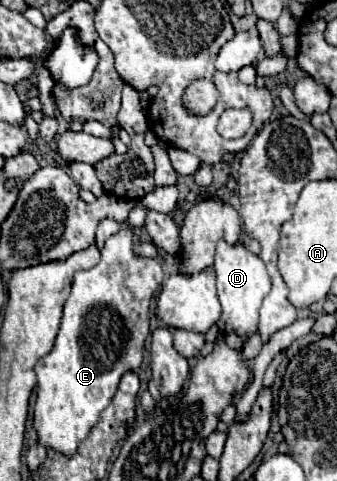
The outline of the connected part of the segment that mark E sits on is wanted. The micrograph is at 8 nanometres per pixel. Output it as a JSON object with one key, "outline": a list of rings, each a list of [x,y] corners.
{"outline":[[[122,228],[118,234],[110,236],[102,248],[102,258],[100,262],[90,268],[90,270],[82,270],[82,272],[76,272],[74,274],[74,280],[72,280],[72,292],[64,304],[64,316],[62,316],[62,322],[60,322],[60,330],[58,330],[58,336],[56,336],[56,342],[54,342],[54,348],[50,354],[42,356],[38,362],[36,362],[36,374],[38,374],[38,388],[36,388],[36,404],[34,404],[34,428],[38,432],[38,442],[44,446],[44,448],[52,448],[64,456],[74,456],[80,442],[88,436],[90,428],[98,422],[100,418],[100,412],[110,404],[116,388],[118,388],[118,382],[122,378],[124,372],[128,370],[138,370],[140,364],[142,364],[142,350],[144,350],[144,340],[148,336],[148,310],[150,310],[150,298],[152,294],[158,290],[158,286],[162,284],[162,268],[156,260],[152,258],[140,258],[132,252],[132,244],[140,240],[130,228]]]}

